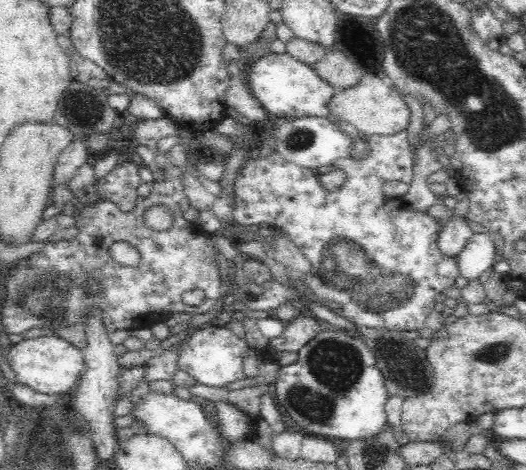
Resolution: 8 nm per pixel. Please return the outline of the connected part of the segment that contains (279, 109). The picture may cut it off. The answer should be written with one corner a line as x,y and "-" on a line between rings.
287,52
269,53
255,60
246,82
253,97
275,118
295,120
319,116
332,119
328,105
336,92
333,85
317,75
311,65
301,63

